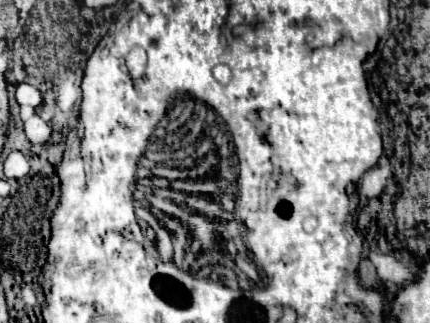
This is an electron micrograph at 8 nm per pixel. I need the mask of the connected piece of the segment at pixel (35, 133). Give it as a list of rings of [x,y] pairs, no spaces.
[[[32,115],[24,121],[24,133],[30,141],[38,141],[38,143],[46,143],[50,139],[50,125],[48,121],[44,121],[38,115]]]

